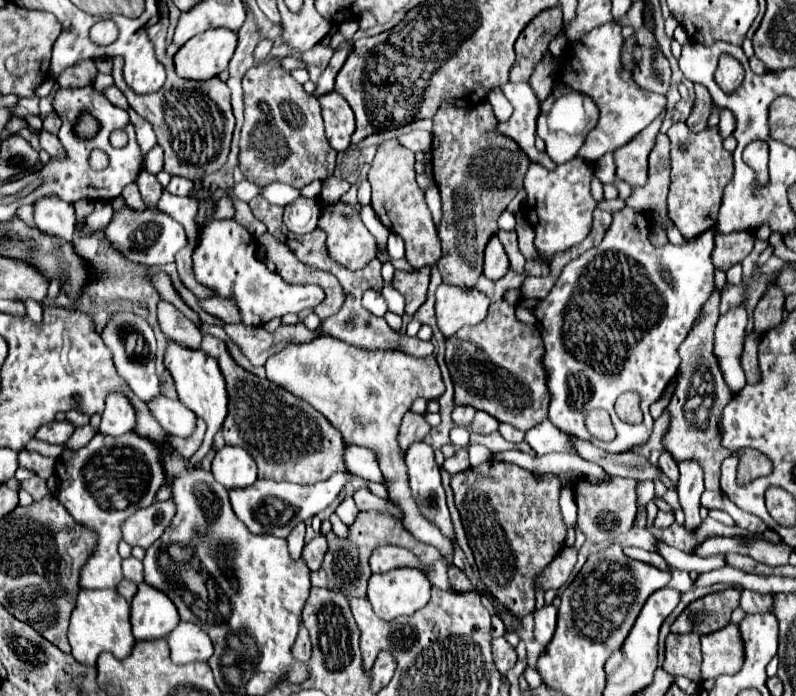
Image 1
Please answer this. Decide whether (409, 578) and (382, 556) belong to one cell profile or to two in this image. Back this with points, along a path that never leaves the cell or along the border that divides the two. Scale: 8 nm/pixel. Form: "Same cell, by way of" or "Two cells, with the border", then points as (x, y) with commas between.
Two cells, with the border (372, 574), (386, 573), (387, 571), (396, 569), (397, 567), (416, 567), (416, 570), (423, 570), (427, 574)

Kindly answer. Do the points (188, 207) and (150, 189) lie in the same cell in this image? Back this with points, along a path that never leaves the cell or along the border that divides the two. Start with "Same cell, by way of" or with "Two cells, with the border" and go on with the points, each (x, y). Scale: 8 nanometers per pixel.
Two cells, with the border (165, 189), (156, 208), (183, 225), (187, 243)

